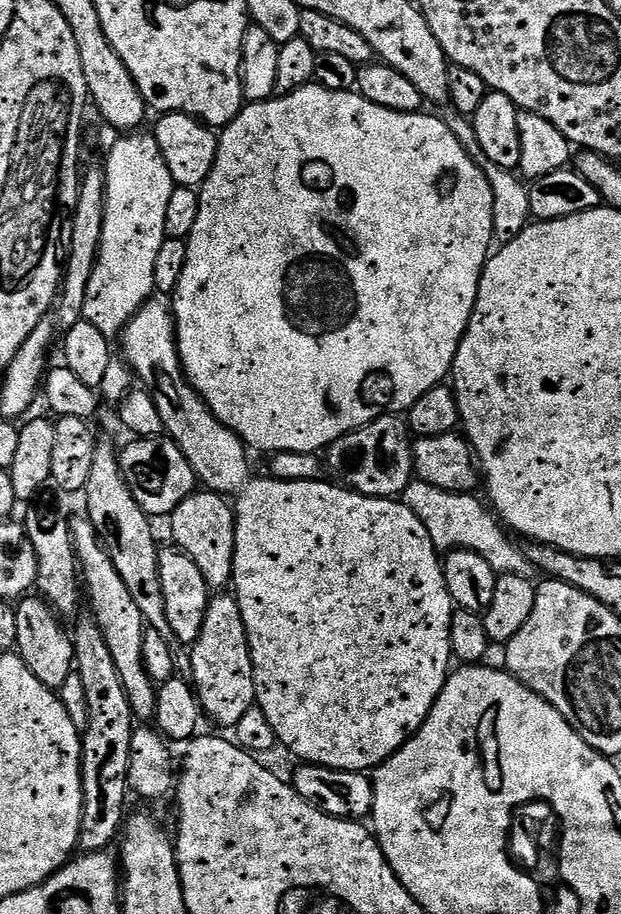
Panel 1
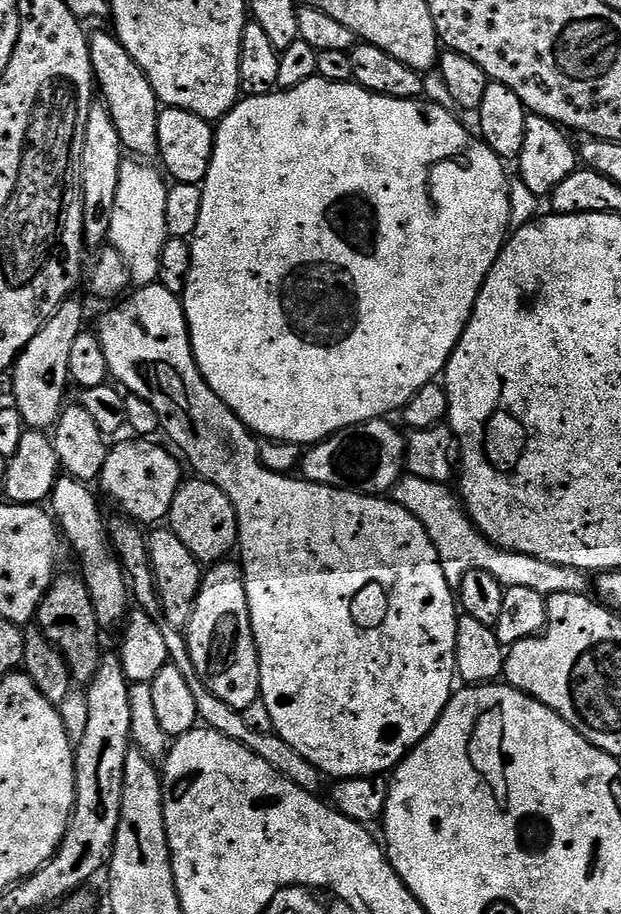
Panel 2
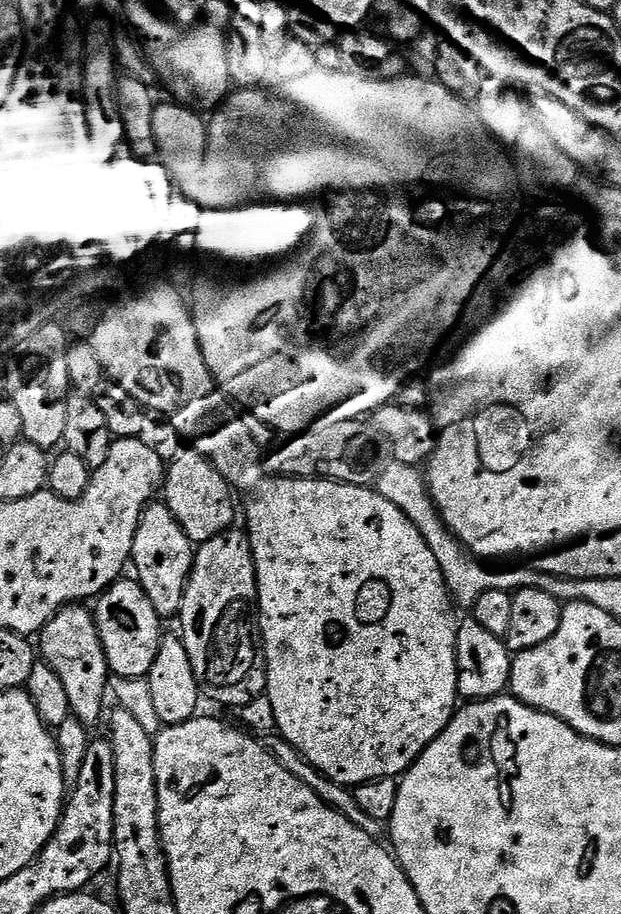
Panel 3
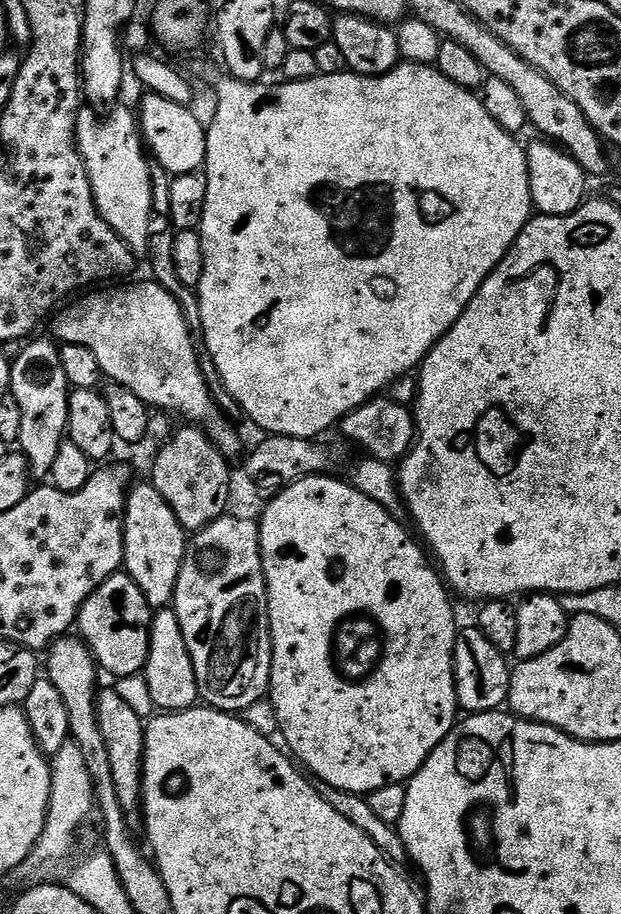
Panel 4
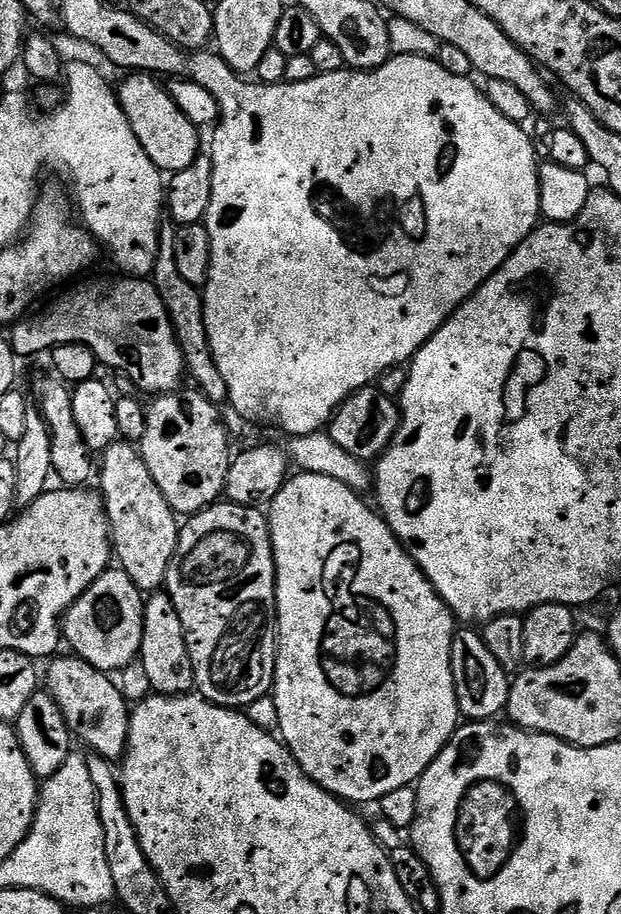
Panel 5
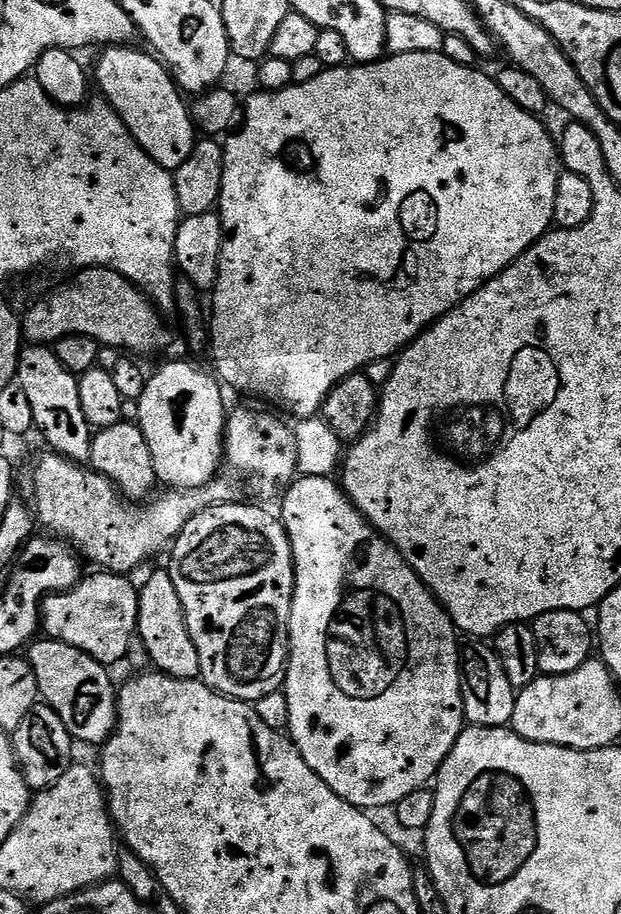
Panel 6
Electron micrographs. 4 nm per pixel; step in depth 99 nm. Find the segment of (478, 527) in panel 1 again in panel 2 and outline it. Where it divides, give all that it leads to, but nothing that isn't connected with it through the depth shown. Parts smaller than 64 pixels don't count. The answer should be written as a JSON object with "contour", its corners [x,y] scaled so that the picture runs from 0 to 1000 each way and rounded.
{"contour":[[[662,519],[646,521],[644,526],[631,533],[628,543],[639,551],[651,555],[686,580],[692,593],[705,602],[705,611],[712,624],[718,628],[723,639],[739,640],[741,633],[757,624],[783,624],[813,643],[847,641],[847,646],[866,646],[878,654],[892,650],[913,648],[945,649],[950,635],[931,621],[899,619],[892,615],[879,615],[873,611],[849,608],[839,604],[816,604],[804,600],[773,583],[771,578],[762,573],[733,537],[726,538],[721,530],[692,527],[686,523],[673,523]]]}

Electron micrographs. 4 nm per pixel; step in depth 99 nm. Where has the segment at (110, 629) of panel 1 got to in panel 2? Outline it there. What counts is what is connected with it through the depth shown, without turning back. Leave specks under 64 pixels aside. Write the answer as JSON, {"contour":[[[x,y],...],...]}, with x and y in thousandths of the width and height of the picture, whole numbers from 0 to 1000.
{"contour":[[[108,519],[98,520],[84,533],[81,560],[101,588],[108,594],[110,591],[116,594],[116,600],[129,612],[127,625],[132,627],[138,646],[145,646],[145,659],[151,659],[151,672],[158,676],[163,688],[174,689],[185,683],[198,684],[208,673],[209,638],[177,594],[171,566],[167,567],[161,561],[161,551],[155,548],[153,540],[142,534],[147,533],[134,525],[121,525]]]}

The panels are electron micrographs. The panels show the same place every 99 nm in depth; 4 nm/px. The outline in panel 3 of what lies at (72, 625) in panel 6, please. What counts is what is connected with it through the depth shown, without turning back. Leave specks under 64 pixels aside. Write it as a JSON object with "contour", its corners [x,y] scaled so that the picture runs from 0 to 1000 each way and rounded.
{"contour":[[[213,632],[188,635],[161,650],[155,660],[151,673],[166,710],[171,711],[176,734],[196,742],[233,743],[253,719],[264,691],[258,689],[261,676],[227,646],[224,636]]]}

